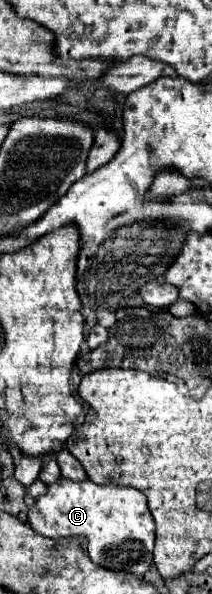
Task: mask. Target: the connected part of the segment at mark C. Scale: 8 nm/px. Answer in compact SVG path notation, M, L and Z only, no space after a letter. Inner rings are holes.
M61 477L37 499L27 519L37 533L51 539L85 537L91 561L99 561L101 567L111 565L113 571L133 569L135 577L143 577L153 565L155 523L147 499L133 487L97 485L93 481L73 483ZM107 525L113 525L113 529Z

